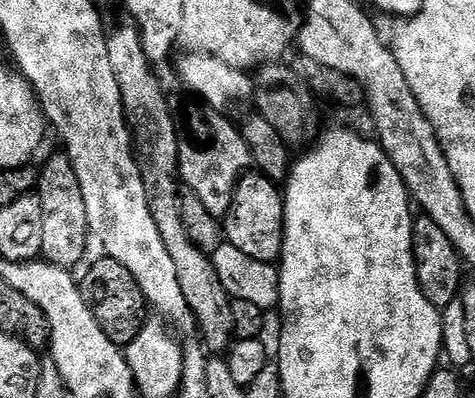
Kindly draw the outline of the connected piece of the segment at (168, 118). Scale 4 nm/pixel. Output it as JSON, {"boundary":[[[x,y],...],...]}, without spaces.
{"boundary":[[[125,21],[116,32],[108,35],[108,52],[110,66],[114,68],[114,77],[122,93],[124,120],[128,123],[129,133],[132,134],[132,150],[142,173],[142,181],[146,185],[150,213],[154,217],[154,225],[158,225],[158,233],[166,249],[170,249],[170,258],[173,259],[174,269],[178,272],[178,285],[182,285],[182,297],[186,297],[198,331],[200,327],[199,338],[203,346],[212,353],[227,352],[234,339],[232,299],[226,289],[222,289],[222,281],[218,281],[218,273],[206,251],[204,255],[202,248],[192,244],[188,227],[180,216],[180,199],[176,196],[178,143],[174,111],[168,108],[168,99],[152,72],[155,71],[153,64],[148,62],[142,49],[140,33],[131,22]]]}

